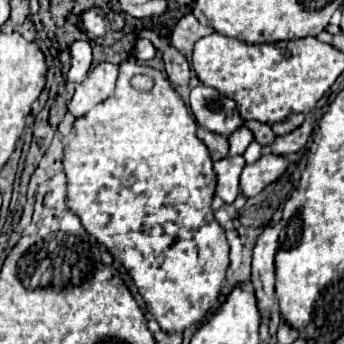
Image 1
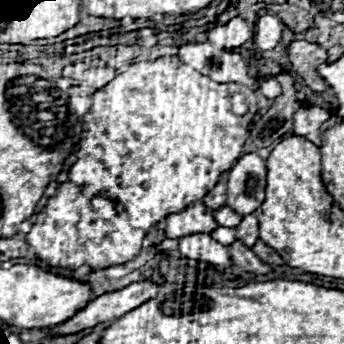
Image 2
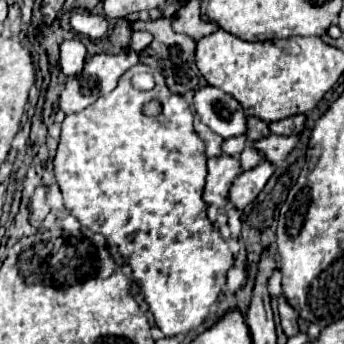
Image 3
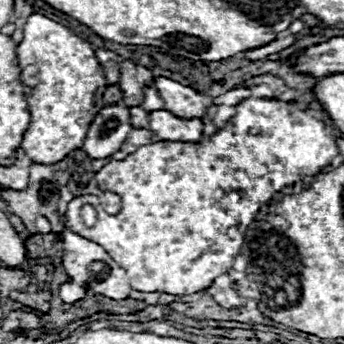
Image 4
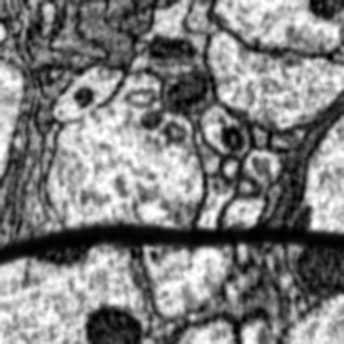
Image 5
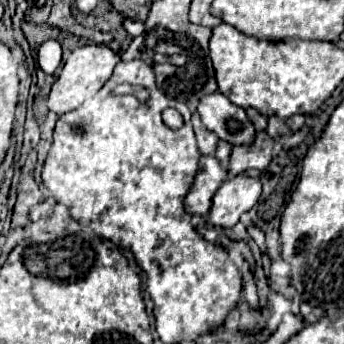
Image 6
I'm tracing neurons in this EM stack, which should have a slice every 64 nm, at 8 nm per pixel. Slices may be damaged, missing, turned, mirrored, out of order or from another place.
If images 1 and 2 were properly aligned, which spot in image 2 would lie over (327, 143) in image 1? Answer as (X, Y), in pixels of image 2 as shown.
(268, 297)

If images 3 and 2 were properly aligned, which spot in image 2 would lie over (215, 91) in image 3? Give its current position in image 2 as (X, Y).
(264, 174)

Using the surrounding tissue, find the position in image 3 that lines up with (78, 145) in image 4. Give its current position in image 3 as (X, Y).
(213, 83)

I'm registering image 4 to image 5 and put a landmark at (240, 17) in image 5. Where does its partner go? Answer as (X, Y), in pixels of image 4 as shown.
(4, 130)

